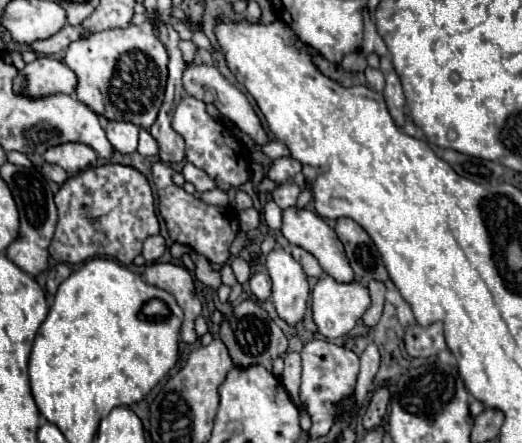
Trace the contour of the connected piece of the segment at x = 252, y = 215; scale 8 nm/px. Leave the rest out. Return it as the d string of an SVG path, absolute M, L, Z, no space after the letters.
M256 208L242 210L242 212L238 214L238 218L240 218L240 230L242 230L242 232L250 232L250 230L258 228L258 224L260 224L260 212L258 212Z

